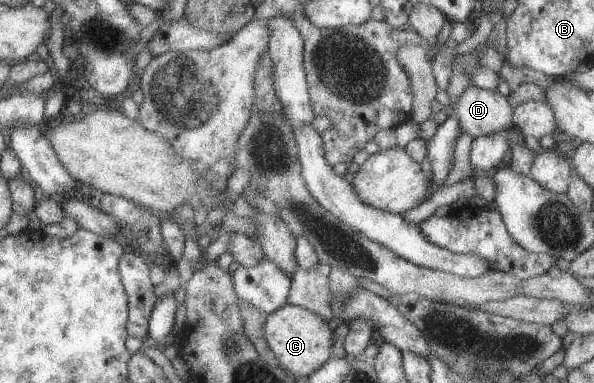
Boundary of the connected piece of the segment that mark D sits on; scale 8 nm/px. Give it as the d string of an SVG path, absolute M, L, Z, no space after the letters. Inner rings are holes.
M468 86L456 100L452 115L457 119L459 131L467 133L471 138L496 133L512 128L511 115L513 107L509 97L502 96L497 90L485 90L476 86Z

